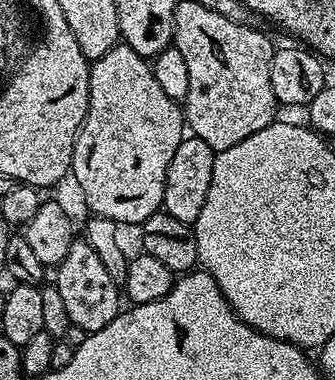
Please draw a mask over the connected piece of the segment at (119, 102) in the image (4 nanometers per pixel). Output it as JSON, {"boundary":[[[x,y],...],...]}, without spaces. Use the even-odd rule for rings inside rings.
{"boundary":[[[125,44],[113,46],[104,52],[104,56],[93,59],[90,67],[90,99],[86,118],[78,129],[78,139],[74,141],[72,163],[72,178],[78,181],[82,189],[82,198],[90,209],[89,213],[119,224],[141,224],[159,213],[168,164],[172,164],[172,156],[176,156],[176,148],[183,137],[183,107],[160,89],[147,59],[132,52],[132,48]]]}

